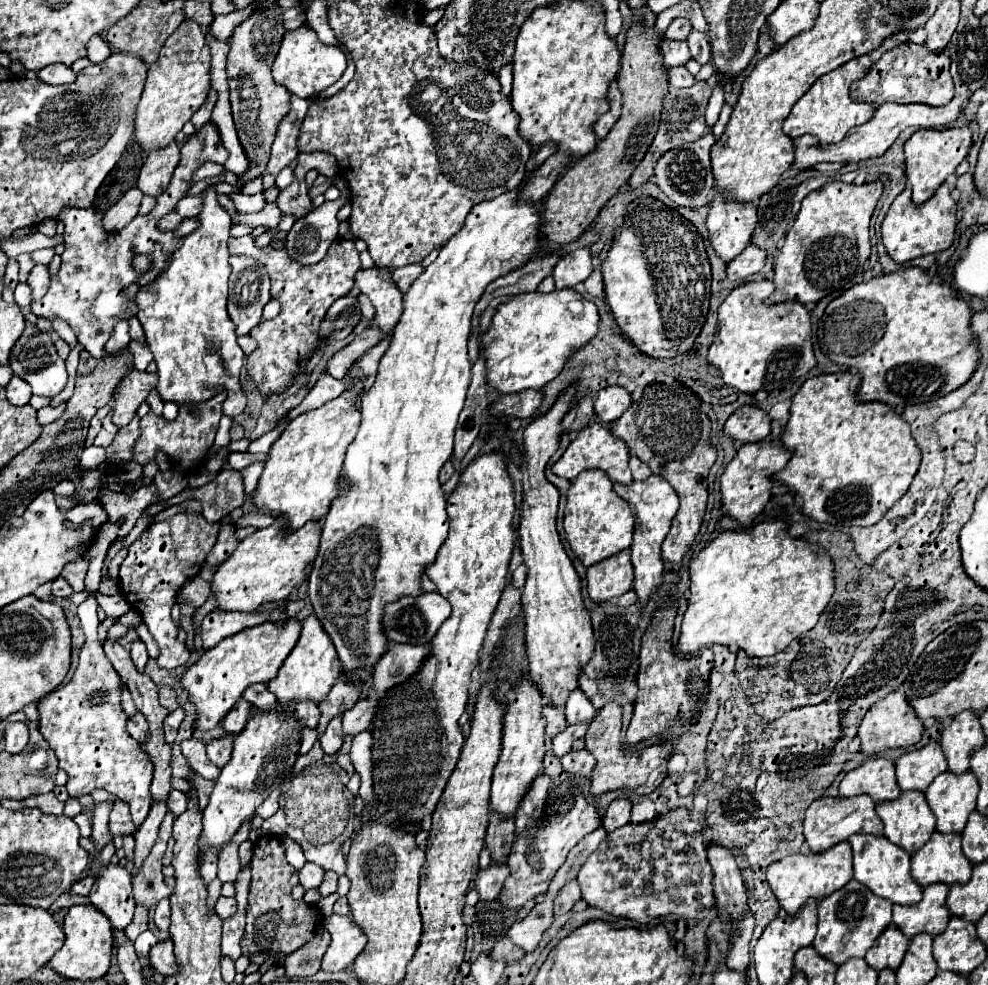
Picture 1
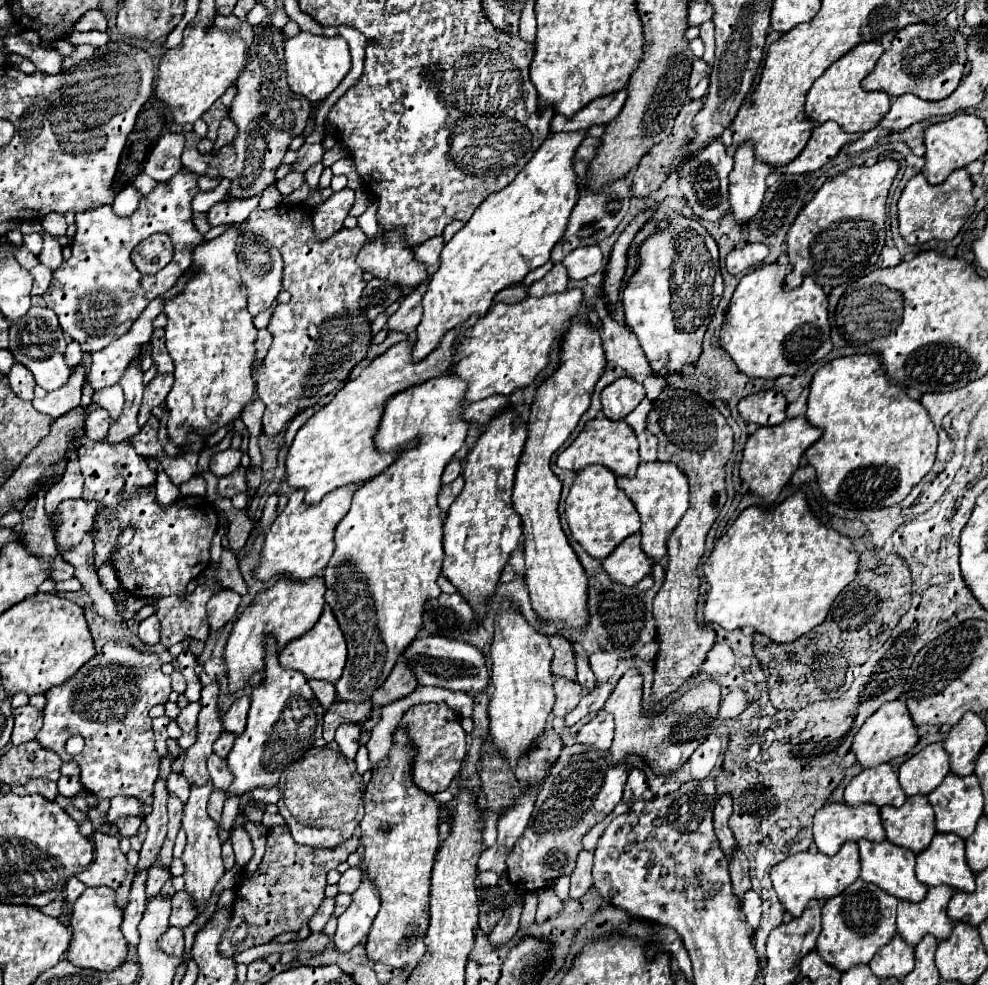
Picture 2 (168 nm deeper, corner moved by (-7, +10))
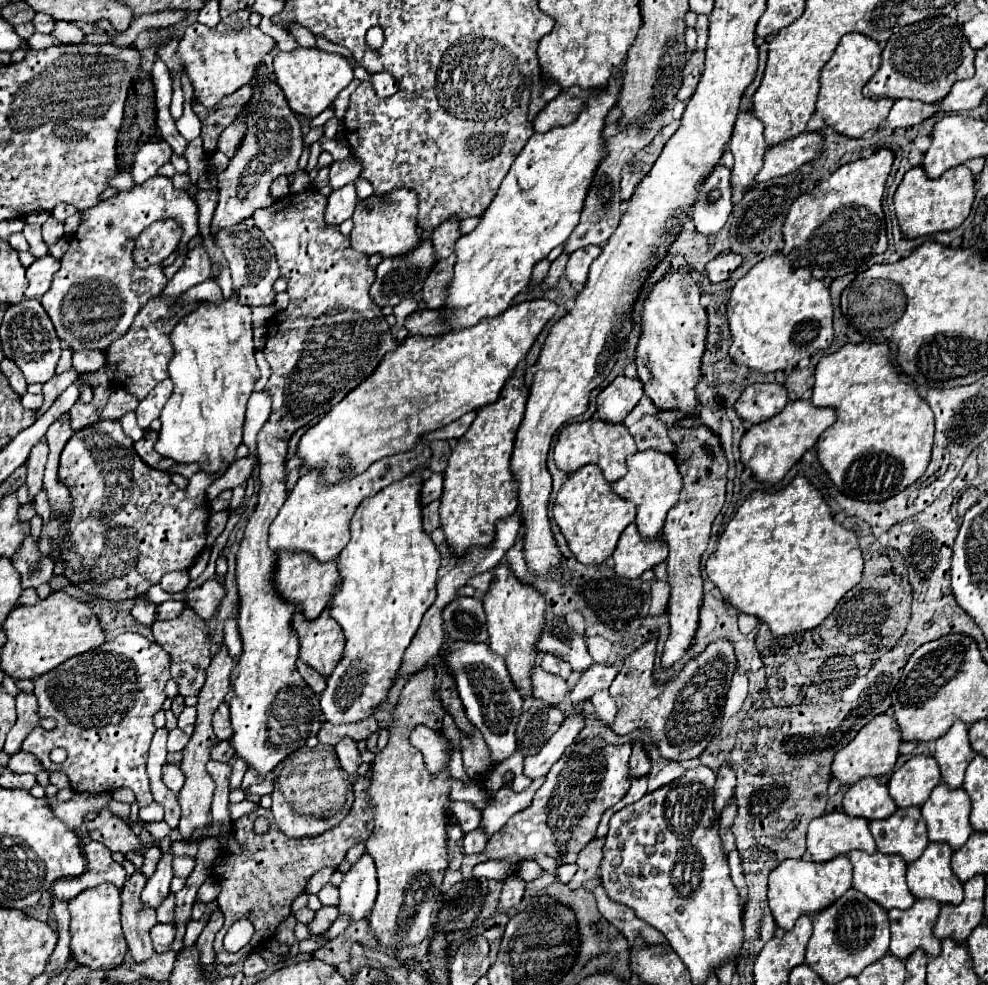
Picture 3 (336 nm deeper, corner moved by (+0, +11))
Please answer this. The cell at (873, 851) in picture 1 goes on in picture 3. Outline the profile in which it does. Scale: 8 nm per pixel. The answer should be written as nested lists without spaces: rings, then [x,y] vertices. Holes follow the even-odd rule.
[[[853,850],[853,852],[849,852],[849,858],[851,858],[851,864],[853,864],[853,888],[867,894],[879,906],[883,906],[885,910],[891,910],[891,908],[905,910],[915,902],[915,896],[909,892],[907,882],[905,882],[907,864],[901,856],[897,856],[897,854],[885,856],[883,852],[867,854],[867,852],[861,852],[861,850]]]

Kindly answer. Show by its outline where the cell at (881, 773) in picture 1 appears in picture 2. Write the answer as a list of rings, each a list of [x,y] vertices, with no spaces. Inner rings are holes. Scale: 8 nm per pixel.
[[[884,763],[874,769],[864,769],[860,775],[856,775],[844,791],[844,801],[848,805],[872,803],[878,807],[900,807],[904,805],[906,795],[898,783],[898,775],[894,773],[894,769]]]

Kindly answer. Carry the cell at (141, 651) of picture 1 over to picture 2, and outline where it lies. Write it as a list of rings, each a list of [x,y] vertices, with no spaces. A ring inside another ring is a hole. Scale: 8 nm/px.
[[[152,615],[152,617],[144,619],[144,621],[140,621],[140,625],[138,625],[138,635],[140,635],[140,639],[142,639],[144,643],[156,645],[156,643],[158,643],[158,637],[160,637],[160,621],[158,621],[158,617]]]

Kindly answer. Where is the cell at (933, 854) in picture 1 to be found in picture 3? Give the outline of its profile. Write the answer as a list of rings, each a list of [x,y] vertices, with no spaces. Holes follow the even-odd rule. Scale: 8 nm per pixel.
[[[929,842],[921,858],[907,864],[907,886],[915,898],[933,898],[941,904],[963,900],[963,884],[951,870],[951,856],[947,842]]]

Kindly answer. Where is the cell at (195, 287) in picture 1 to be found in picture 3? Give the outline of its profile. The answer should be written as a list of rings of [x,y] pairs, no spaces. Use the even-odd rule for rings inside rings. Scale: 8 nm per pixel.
[[[237,292],[221,302],[199,302],[197,308],[185,314],[169,334],[173,342],[173,358],[169,362],[169,378],[175,388],[161,412],[161,432],[155,450],[179,464],[201,462],[205,472],[223,474],[227,466],[235,460],[235,450],[241,444],[245,406],[253,392],[253,382],[259,378],[259,368],[255,364],[253,346],[253,326],[251,308],[239,302]]]

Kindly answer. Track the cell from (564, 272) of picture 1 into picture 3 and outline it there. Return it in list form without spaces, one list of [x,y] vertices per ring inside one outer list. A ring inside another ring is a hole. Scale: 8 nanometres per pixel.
[[[585,246],[585,248],[579,248],[573,254],[569,254],[567,268],[565,268],[565,278],[569,282],[585,282],[591,262],[599,254],[601,254],[601,246]]]

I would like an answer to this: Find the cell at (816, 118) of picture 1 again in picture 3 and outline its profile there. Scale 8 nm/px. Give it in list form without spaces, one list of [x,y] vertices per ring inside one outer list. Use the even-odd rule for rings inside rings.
[[[847,34],[841,38],[833,58],[821,70],[821,90],[817,98],[817,112],[823,114],[827,126],[845,134],[849,138],[861,138],[869,130],[877,130],[879,124],[887,118],[893,100],[873,100],[861,94],[863,84],[873,76],[873,70],[879,68],[881,48],[875,40],[863,34]]]

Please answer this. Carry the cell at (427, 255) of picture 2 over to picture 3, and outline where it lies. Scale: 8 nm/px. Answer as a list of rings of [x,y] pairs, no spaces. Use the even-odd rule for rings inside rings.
[[[449,220],[449,224],[441,224],[441,228],[431,232],[431,242],[435,248],[435,258],[441,260],[453,252],[453,240],[461,236],[459,220]]]

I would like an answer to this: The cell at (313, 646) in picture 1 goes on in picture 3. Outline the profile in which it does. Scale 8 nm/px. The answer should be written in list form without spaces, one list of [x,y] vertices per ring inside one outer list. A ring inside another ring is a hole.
[[[327,608],[315,620],[305,620],[301,612],[295,612],[291,626],[299,638],[299,658],[329,678],[345,648],[341,626],[329,616]]]

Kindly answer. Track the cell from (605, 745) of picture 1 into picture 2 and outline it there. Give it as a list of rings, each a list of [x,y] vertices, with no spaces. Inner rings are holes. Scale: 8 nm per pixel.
[[[628,669],[604,705],[604,709],[616,719],[616,735],[610,753],[614,761],[622,761],[632,753],[642,755],[658,775],[668,775],[682,767],[696,747],[712,733],[720,707],[720,685],[716,681],[702,681],[700,685],[688,689],[680,699],[672,701],[664,711],[648,717],[642,707],[642,681],[644,679],[638,669]]]

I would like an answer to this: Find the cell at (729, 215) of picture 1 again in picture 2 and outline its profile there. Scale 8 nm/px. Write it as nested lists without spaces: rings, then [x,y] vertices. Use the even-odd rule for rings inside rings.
[[[752,143],[740,145],[734,155],[734,171],[730,173],[730,211],[736,221],[752,219],[766,193],[766,177],[772,167],[754,155]]]

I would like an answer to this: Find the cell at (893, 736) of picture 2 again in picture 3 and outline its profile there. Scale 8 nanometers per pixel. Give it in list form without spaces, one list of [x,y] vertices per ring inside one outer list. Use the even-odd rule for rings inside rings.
[[[879,714],[869,724],[865,724],[857,736],[835,754],[831,764],[831,774],[841,780],[841,784],[855,784],[865,776],[883,776],[893,770],[901,746],[901,732],[899,724],[891,714]]]

